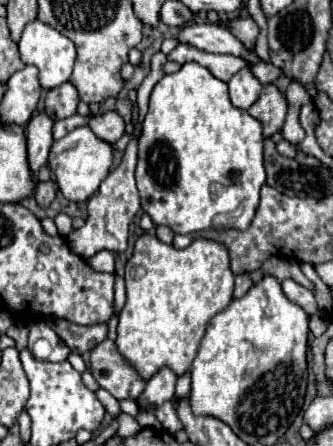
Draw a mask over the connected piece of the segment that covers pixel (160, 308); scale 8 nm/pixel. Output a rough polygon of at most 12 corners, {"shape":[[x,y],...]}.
{"shape":[[142,233],[120,353],[150,379],[190,369],[232,301],[224,243]]}

